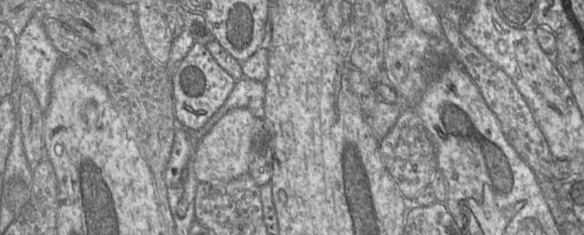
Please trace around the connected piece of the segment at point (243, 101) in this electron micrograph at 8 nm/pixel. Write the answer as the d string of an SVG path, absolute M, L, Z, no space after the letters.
M246 77L236 81L225 103L210 117L200 130L190 133L191 139L196 140L199 144L203 136L213 125L234 108L246 108L252 111L257 118L263 117L264 98L264 82L254 81Z

